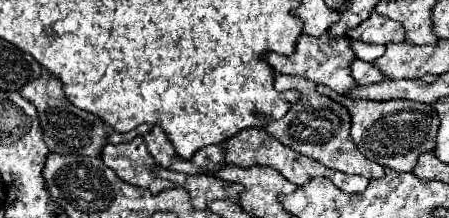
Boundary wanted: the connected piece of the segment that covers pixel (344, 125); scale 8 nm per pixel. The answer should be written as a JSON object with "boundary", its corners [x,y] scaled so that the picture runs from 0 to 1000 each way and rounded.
{"boundary":[[[615,344],[610,362],[615,417],[637,417],[637,408],[659,408],[668,417],[668,463],[619,555],[610,546],[592,546],[588,564],[588,601],[597,601],[606,628],[615,628],[628,665],[695,720],[713,748],[722,748],[735,775],[762,784],[762,794],[780,794],[780,803],[806,803],[815,821],[842,821],[855,803],[851,757],[820,739],[788,665],[784,628],[780,628],[780,528],[775,509],[757,482],[757,472],[739,472],[735,445],[713,436],[704,417],[704,381],[690,381],[686,362],[673,353],[655,353],[655,344]]]}

